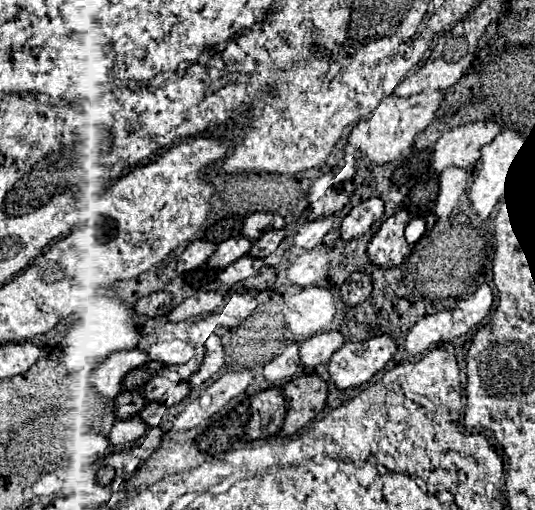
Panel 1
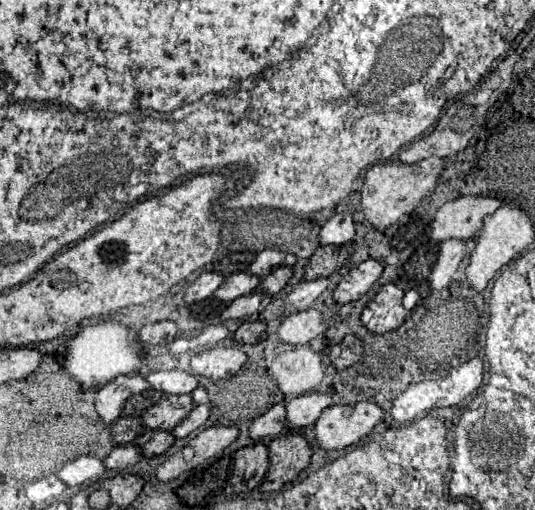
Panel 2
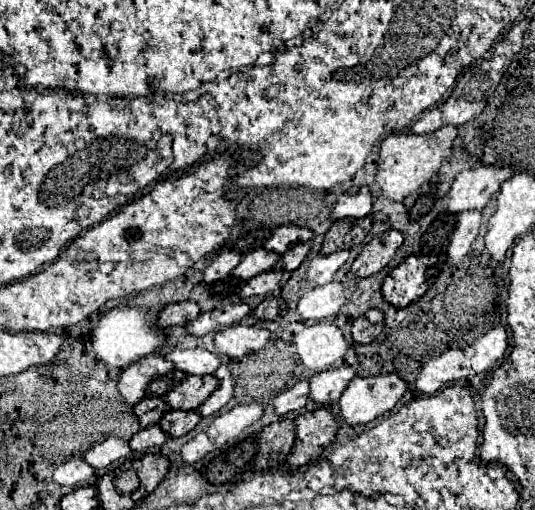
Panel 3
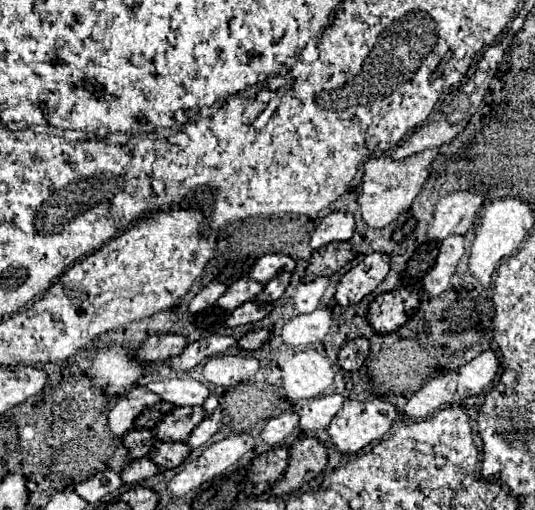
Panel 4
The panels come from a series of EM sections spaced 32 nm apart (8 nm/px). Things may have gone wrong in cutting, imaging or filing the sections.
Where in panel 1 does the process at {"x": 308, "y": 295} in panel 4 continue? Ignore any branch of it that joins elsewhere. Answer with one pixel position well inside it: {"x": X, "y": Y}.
{"x": 313, "y": 232}

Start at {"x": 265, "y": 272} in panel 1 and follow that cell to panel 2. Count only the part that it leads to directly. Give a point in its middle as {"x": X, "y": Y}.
{"x": 249, "y": 333}

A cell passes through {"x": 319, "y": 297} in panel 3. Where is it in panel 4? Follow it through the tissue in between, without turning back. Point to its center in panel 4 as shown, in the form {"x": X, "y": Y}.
{"x": 307, "y": 330}

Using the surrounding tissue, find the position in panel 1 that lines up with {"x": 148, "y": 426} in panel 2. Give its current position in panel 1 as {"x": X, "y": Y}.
{"x": 147, "y": 400}

